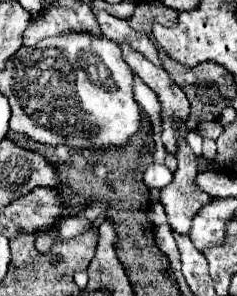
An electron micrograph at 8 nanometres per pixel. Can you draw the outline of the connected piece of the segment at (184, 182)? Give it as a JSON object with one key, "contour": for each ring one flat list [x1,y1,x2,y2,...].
{"contour":[[182,127,182,145,180,145,180,151,176,157,178,159,178,171,174,173,172,183,168,187,164,187,162,195,160,195,160,203,166,209,168,223,178,233,188,233,194,213,202,205,206,205,208,201,212,200,196,185,198,165,196,165,196,155,184,143,186,133,188,133,188,129]]}

